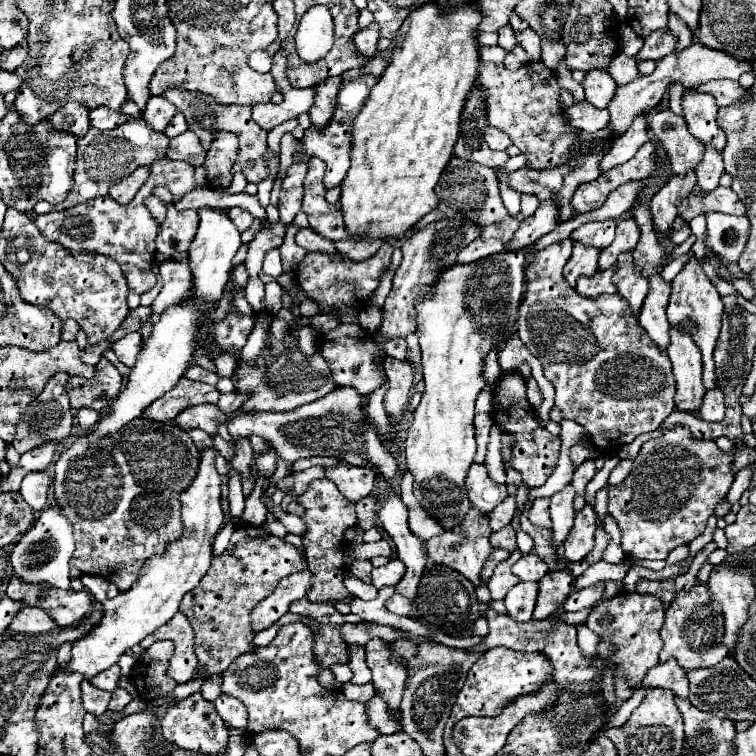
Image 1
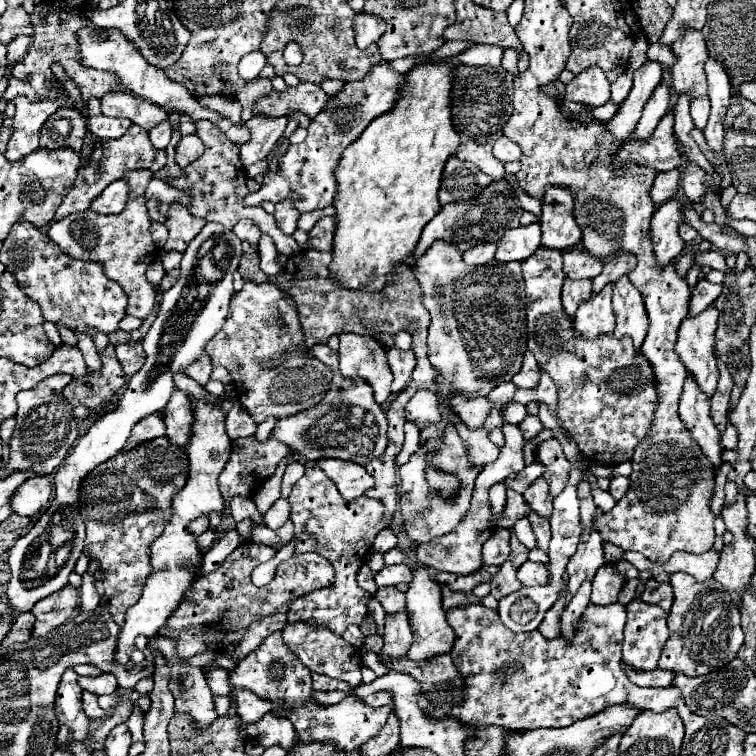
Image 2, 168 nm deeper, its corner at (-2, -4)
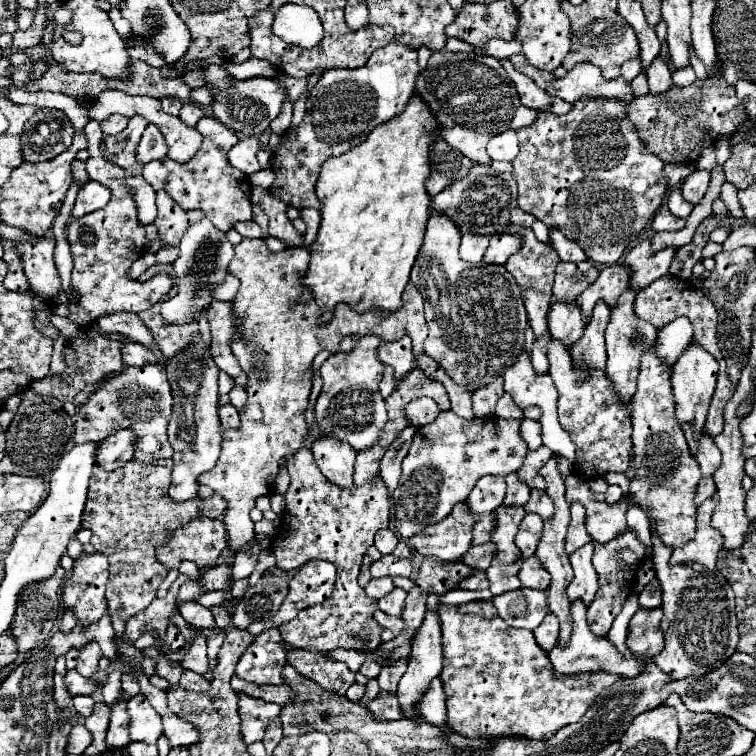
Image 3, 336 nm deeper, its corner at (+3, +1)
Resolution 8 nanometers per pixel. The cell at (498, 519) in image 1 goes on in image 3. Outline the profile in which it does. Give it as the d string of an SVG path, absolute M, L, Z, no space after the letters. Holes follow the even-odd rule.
M516 473L508 475L506 483L508 483L508 491L506 491L504 503L506 505L526 505L528 497L530 497L530 487L524 481L520 481Z

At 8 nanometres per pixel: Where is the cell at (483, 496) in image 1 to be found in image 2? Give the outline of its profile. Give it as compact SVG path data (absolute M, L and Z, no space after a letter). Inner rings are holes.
M457 422L455 424L463 444L465 444L465 450L467 450L467 456L469 456L469 462L475 466L475 468L483 468L487 462L493 462L497 460L499 456L499 446L495 446L489 436L487 436L487 430L481 428L481 430L469 430L463 422Z

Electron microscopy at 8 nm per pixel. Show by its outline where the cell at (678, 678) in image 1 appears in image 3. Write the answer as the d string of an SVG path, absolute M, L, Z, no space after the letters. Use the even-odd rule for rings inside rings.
M572 603L570 607L572 611L572 637L570 643L566 647L554 647L548 657L552 661L552 669L556 671L556 675L578 675L578 673L588 673L588 671L608 671L608 673L616 673L620 677L636 677L642 669L644 663L638 659L624 659L618 649L608 641L608 639L596 639L592 635L592 631L588 629L586 623L586 609L584 603Z

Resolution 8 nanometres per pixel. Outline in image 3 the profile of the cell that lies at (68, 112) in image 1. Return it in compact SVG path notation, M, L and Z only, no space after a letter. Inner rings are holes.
M40 109L24 123L22 157L28 163L50 161L72 145L74 129L62 111Z

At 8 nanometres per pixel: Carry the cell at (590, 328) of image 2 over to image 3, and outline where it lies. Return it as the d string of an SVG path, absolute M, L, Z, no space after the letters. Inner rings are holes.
M600 301L594 307L594 315L584 329L582 339L572 345L570 355L578 369L602 369L606 367L606 347L604 347L604 331L610 319L610 309Z

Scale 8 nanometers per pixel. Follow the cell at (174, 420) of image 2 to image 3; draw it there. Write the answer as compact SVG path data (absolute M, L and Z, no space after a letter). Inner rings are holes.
M160 363L142 365L142 367L126 367L120 375L106 379L96 395L88 399L78 411L74 423L74 443L102 441L120 429L132 429L136 435L134 459L140 463L152 463L156 459L172 457L172 447L168 443L166 427L172 413L172 391L166 379L166 369Z

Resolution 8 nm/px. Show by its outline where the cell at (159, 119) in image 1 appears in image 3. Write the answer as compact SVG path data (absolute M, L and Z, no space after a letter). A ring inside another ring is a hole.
M148 125L146 131L142 133L142 139L136 147L136 159L140 163L150 163L154 159L164 159L166 157L166 143L162 139L164 135L156 125Z

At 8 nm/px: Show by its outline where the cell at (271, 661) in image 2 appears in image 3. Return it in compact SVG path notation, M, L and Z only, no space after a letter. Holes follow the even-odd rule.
M268 629L260 633L244 651L236 665L236 675L240 679L264 685L280 685L284 683L282 679L282 669L286 665L286 651L284 651L284 641L280 637L278 629Z

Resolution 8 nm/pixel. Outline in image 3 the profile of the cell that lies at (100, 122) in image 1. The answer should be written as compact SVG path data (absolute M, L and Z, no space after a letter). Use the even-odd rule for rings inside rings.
M110 115L100 125L102 125L102 133L104 135L116 135L116 133L120 133L120 131L126 129L128 117L124 117L124 115Z

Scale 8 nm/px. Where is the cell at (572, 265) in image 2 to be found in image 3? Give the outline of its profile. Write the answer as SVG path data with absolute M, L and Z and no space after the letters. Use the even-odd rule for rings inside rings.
M590 259L582 263L558 263L554 281L554 299L560 303L576 303L580 293L596 281L598 269Z

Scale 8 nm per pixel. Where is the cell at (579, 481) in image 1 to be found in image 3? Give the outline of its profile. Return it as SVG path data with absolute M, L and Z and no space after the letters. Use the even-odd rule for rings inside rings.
M572 503L572 505L570 505L570 511L572 511L572 519L570 519L570 525L568 525L566 545L564 545L568 557L572 555L572 551L580 549L582 545L592 543L592 537L588 535L586 527L584 527L584 515L586 515L586 509L584 509L580 503Z

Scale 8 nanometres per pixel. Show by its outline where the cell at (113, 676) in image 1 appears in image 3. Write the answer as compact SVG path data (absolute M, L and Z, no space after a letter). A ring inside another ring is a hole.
M68 671L64 677L64 683L70 695L90 695L98 689L98 685L92 679L82 677L78 671Z

